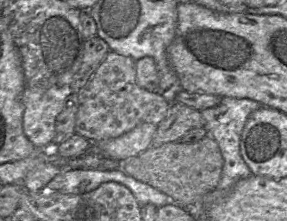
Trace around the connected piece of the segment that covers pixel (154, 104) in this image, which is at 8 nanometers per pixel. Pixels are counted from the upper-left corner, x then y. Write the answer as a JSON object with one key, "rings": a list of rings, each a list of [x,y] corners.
{"rings":[[[109,50],[88,83],[78,92],[78,110],[75,118],[75,133],[91,143],[119,137],[142,123],[158,125],[168,114],[171,104],[157,92],[139,87],[136,83],[135,60]]]}

